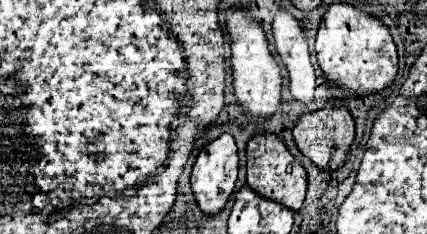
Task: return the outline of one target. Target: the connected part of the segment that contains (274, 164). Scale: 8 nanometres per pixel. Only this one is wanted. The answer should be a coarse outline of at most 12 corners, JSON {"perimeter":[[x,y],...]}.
{"perimeter":[[273,134],[247,144],[247,186],[297,212],[307,174]]}

